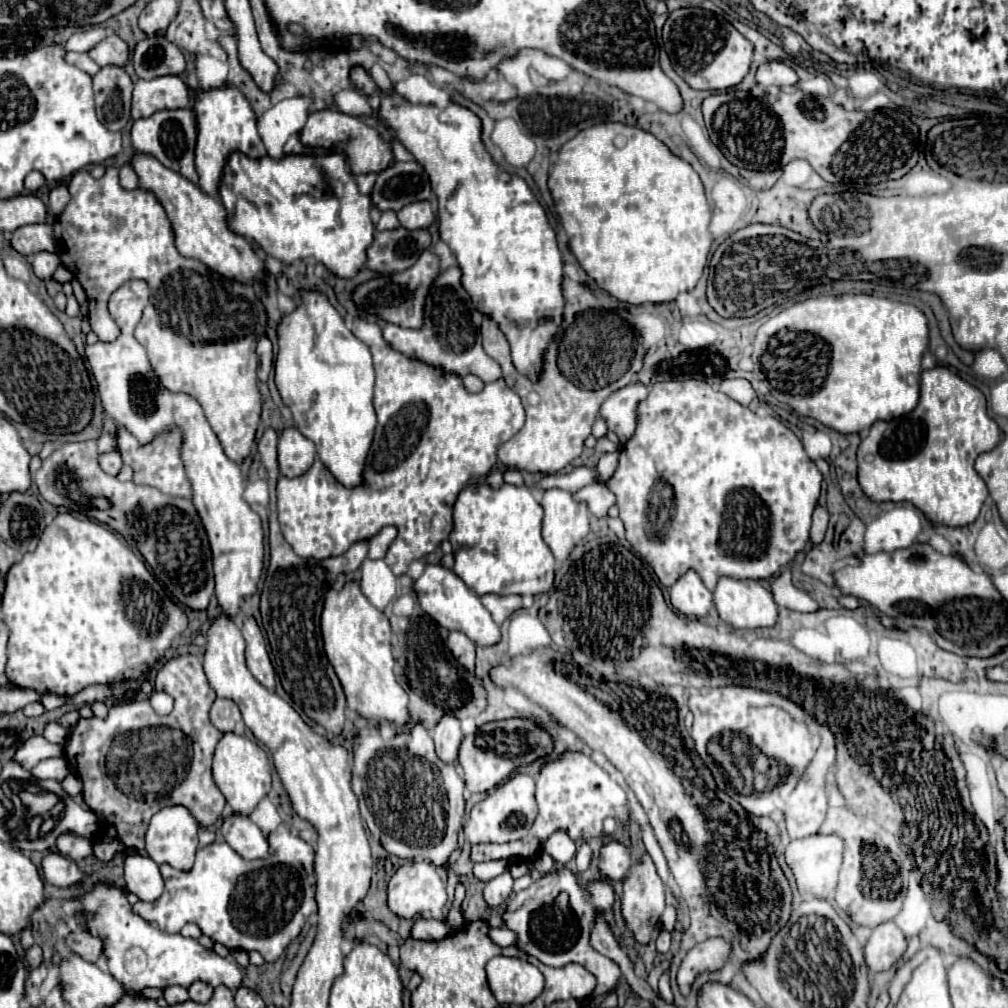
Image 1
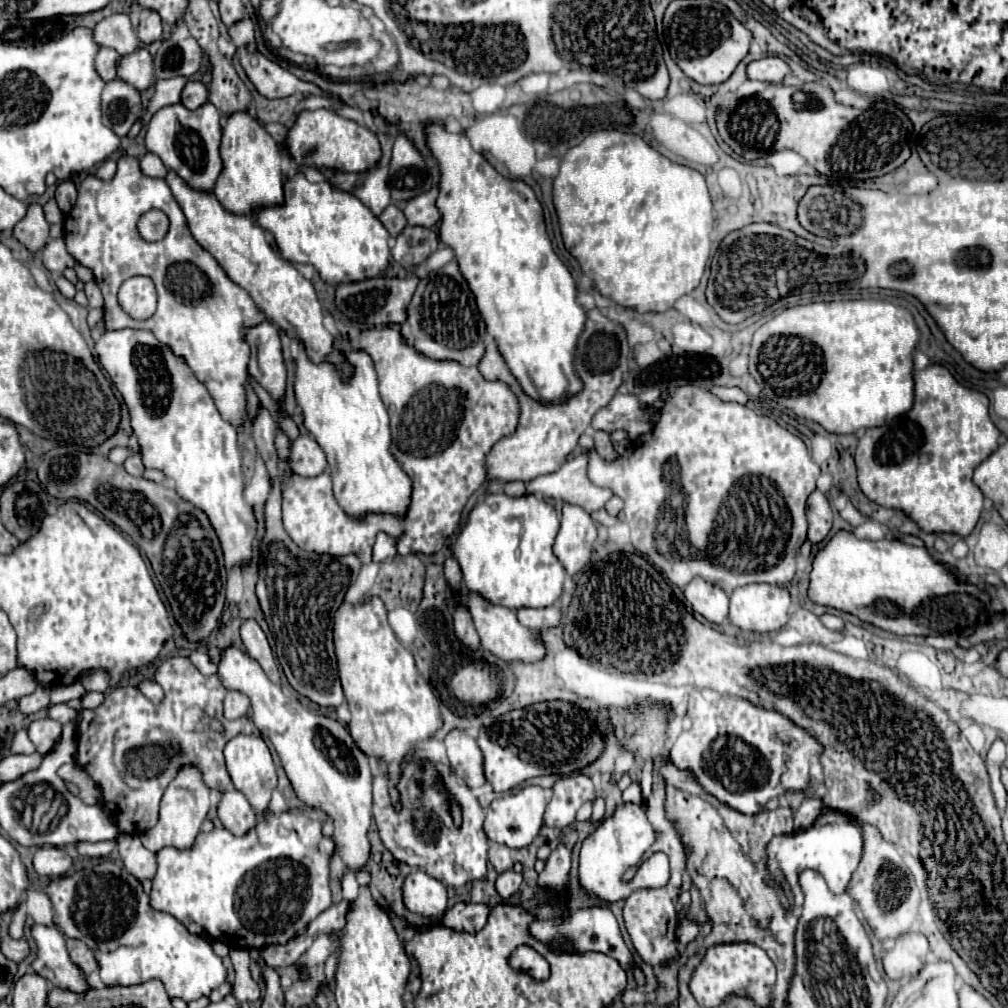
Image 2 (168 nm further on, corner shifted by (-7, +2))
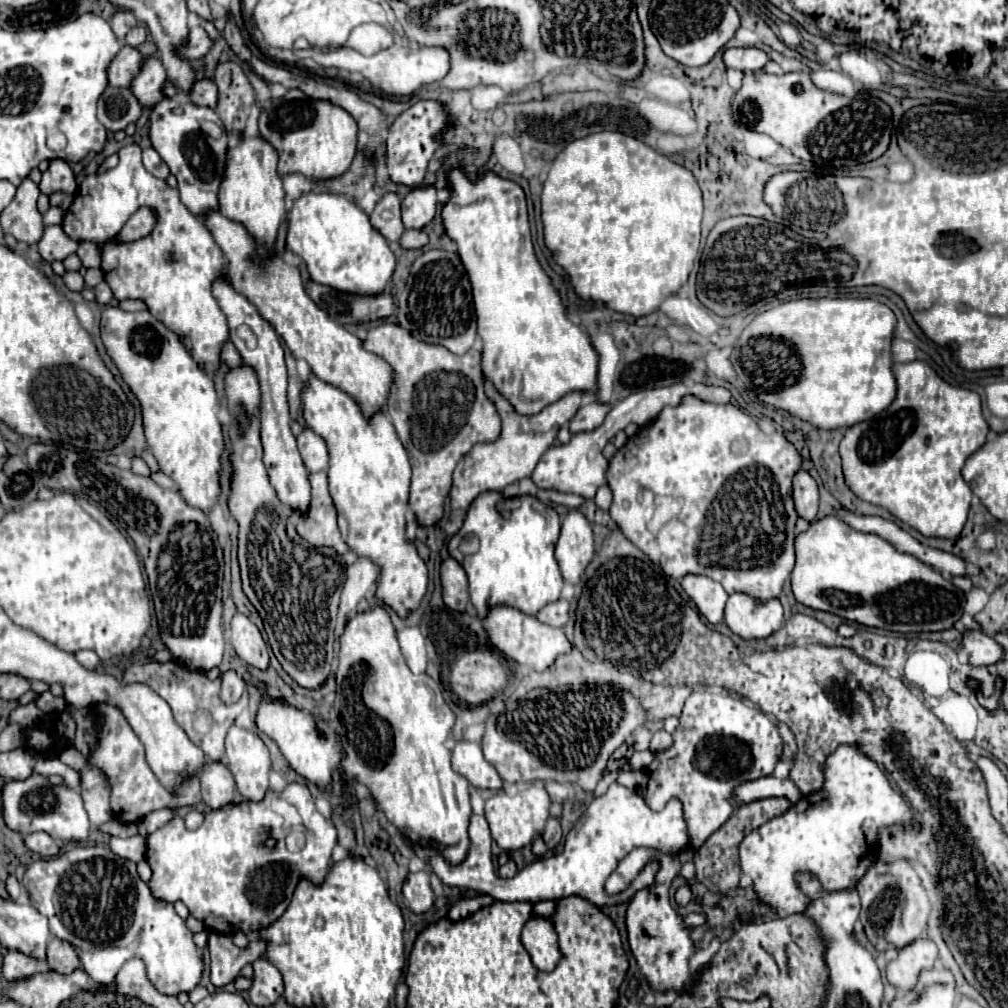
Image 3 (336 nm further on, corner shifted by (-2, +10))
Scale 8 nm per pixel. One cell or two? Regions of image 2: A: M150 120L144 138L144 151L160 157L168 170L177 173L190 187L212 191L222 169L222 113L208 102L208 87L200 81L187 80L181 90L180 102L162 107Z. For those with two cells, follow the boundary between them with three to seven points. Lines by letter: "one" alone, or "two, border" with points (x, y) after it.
A: two, border (180, 101), (185, 107), (192, 109), (207, 102)

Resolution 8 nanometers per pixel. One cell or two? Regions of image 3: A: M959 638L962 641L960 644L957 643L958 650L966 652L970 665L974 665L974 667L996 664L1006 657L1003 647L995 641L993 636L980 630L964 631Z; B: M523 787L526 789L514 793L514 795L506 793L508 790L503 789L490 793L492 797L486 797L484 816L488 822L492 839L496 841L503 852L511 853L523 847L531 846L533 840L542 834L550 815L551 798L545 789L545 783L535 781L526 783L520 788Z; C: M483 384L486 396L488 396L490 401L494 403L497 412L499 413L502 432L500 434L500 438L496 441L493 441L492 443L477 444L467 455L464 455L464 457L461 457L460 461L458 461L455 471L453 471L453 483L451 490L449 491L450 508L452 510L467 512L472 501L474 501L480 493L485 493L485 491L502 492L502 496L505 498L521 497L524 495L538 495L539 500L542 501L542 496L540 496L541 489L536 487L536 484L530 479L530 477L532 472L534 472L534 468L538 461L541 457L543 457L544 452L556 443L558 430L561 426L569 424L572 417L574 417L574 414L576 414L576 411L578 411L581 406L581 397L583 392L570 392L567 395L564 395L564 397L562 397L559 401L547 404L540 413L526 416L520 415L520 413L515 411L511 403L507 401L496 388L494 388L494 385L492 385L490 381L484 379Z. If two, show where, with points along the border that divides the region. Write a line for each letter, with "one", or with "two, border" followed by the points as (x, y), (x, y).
A: one
B: one
C: two, border (529, 478), (520, 478), (511, 482), (500, 491)

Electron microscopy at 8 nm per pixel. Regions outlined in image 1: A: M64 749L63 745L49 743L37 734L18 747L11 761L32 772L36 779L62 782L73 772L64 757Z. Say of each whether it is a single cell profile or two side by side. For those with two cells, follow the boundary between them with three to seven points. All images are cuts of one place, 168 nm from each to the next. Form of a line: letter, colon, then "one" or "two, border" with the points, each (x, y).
A: two, border (63, 757), (45, 758), (31, 771)

